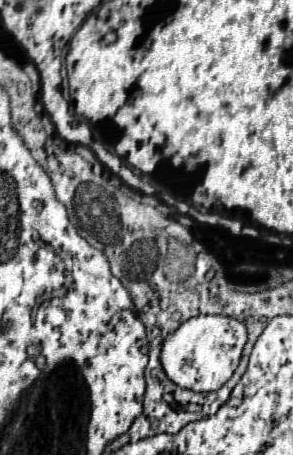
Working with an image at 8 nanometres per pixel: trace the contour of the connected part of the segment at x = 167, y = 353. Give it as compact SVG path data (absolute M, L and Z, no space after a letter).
M199 315L185 321L169 335L161 349L161 365L167 377L191 391L217 391L229 381L241 361L241 351L247 343L247 329L241 321L227 315Z

